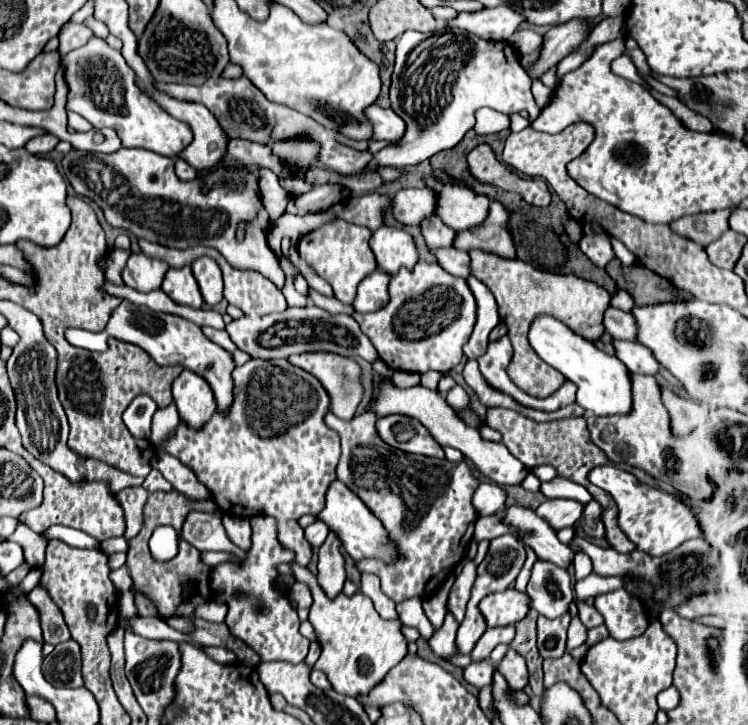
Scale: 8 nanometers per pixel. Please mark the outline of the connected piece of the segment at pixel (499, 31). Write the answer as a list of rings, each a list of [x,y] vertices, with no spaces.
[[[494,7],[494,9],[476,11],[476,13],[460,13],[448,25],[476,33],[488,41],[508,41],[510,35],[516,29],[520,29],[520,25],[524,21],[526,19],[520,17],[520,13],[516,13],[512,9]]]

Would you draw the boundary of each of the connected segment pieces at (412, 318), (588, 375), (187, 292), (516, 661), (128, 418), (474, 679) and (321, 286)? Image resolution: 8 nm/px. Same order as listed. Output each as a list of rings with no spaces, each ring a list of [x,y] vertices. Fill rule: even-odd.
[[[416,263],[412,271],[400,269],[388,285],[390,301],[382,309],[374,313],[358,313],[354,311],[352,317],[358,321],[362,333],[372,341],[372,345],[378,349],[380,359],[396,371],[412,371],[412,373],[426,373],[426,371],[440,371],[448,373],[452,367],[456,367],[462,359],[462,347],[468,343],[468,337],[472,335],[474,321],[476,321],[476,301],[460,277],[452,277],[444,269],[440,269],[438,263]]]
[[[550,315],[534,317],[528,331],[528,341],[544,363],[560,371],[566,377],[566,381],[576,383],[578,387],[576,403],[582,405],[586,411],[594,415],[618,415],[630,411],[632,385],[630,385],[628,369],[614,355],[606,355],[592,341],[580,337],[578,333],[568,329],[562,321]]]
[[[170,267],[164,275],[162,291],[168,297],[172,297],[172,301],[180,301],[180,305],[188,305],[194,309],[200,309],[204,305],[198,283],[190,267],[180,267],[180,269]]]
[[[508,649],[506,657],[498,665],[500,673],[506,677],[508,685],[512,689],[524,689],[528,685],[528,671],[526,671],[526,661],[514,653],[514,649]]]
[[[138,395],[124,411],[124,425],[130,429],[130,433],[136,439],[150,437],[152,415],[156,413],[156,409],[158,409],[158,405],[148,395]]]
[[[478,661],[478,663],[470,663],[468,667],[464,667],[462,677],[468,685],[482,689],[492,683],[492,673],[494,673],[494,665],[490,661]]]
[[[292,243],[292,247],[290,247],[290,261],[294,263],[294,267],[296,269],[300,269],[300,273],[304,275],[304,279],[308,281],[308,285],[310,287],[314,287],[316,291],[320,291],[322,295],[326,295],[326,297],[330,297],[330,295],[334,295],[332,293],[332,287],[298,255],[298,251],[296,251],[296,243]]]

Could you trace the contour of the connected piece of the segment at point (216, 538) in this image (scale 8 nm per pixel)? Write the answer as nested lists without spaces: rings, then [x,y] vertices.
[[[220,511],[188,513],[180,537],[186,539],[190,545],[194,545],[198,551],[232,551],[232,553],[236,553],[238,547],[228,539],[224,525],[222,525],[222,515],[224,513],[220,513]]]

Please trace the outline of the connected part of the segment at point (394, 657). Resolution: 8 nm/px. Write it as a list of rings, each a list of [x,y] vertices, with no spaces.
[[[292,565],[292,569],[294,577],[306,583],[314,597],[308,619],[314,625],[318,633],[318,643],[322,647],[322,655],[314,667],[326,673],[332,689],[340,695],[362,697],[364,693],[370,693],[384,679],[388,669],[392,669],[396,661],[406,657],[408,643],[400,631],[402,623],[380,619],[372,601],[360,591],[354,597],[346,597],[344,593],[340,593],[334,601],[330,601],[316,583],[316,577],[306,567]]]

